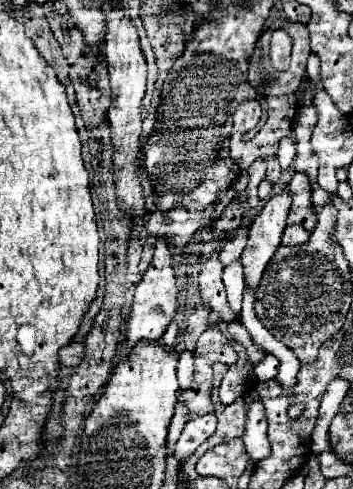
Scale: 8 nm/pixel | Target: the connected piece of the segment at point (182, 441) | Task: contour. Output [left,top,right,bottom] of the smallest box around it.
[175,414,217,462]

